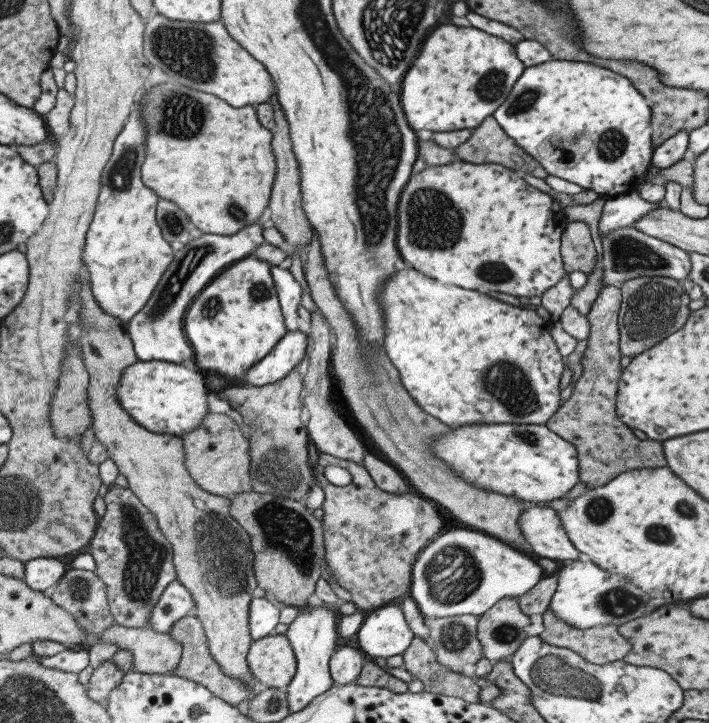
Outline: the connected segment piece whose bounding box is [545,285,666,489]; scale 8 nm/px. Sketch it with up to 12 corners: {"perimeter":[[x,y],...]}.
{"perimeter":[[620,286],[588,311],[582,376],[547,421],[579,481],[666,466],[616,414]]}

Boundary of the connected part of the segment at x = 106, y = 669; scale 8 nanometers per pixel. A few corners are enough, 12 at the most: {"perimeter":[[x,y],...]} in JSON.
{"perimeter":[[105,660],[94,668],[86,685],[94,702],[105,704],[125,672]]}

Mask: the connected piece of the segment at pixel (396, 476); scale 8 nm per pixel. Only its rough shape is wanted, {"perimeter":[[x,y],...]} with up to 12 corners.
{"perimeter":[[366,454],[361,463],[375,485],[387,493],[411,490],[388,462]]}

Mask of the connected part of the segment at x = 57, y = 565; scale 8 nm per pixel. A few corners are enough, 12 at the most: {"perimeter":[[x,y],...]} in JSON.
{"perimeter":[[57,558],[25,562],[24,583],[49,593],[66,566]]}

